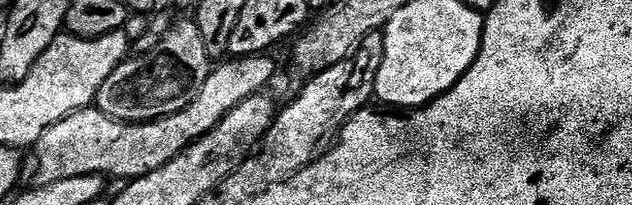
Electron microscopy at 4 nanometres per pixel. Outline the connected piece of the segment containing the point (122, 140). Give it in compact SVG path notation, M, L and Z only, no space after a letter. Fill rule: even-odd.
M261 53L232 57L213 66L206 77L206 85L202 85L202 93L198 93L186 109L165 119L155 119L152 123L123 123L102 113L95 105L75 111L58 125L46 129L31 148L30 159L32 155L36 162L35 182L45 187L50 185L50 181L67 181L70 177L87 175L131 181L146 173L154 173L154 169L162 169L162 165L174 161L174 157L192 143L210 134L235 107L267 88L264 86L276 75L276 63L270 56Z

